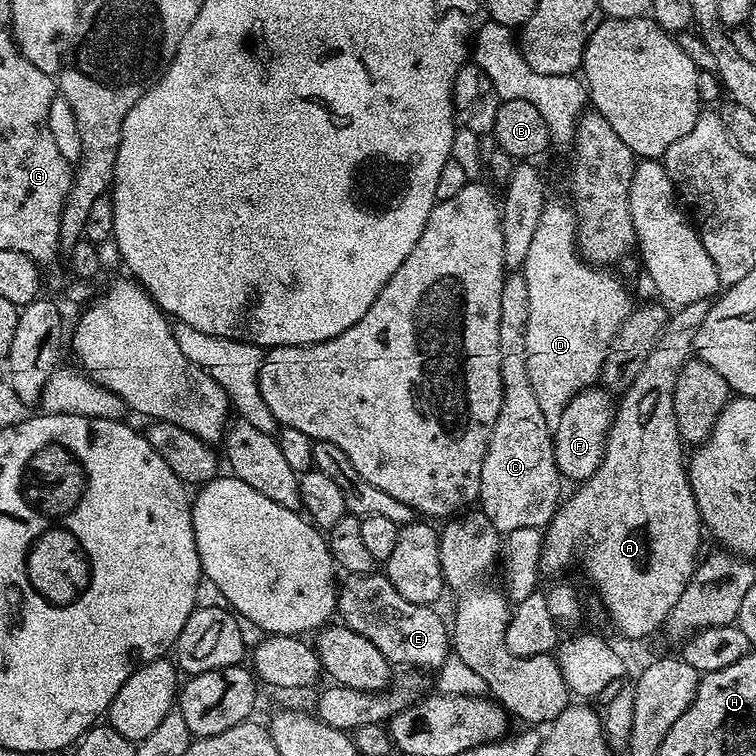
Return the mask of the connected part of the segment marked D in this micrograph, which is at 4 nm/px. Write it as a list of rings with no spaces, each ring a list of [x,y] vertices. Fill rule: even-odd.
[[[554,199],[544,205],[522,269],[529,295],[526,362],[539,409],[552,430],[558,426],[562,410],[570,406],[570,398],[599,381],[610,342],[634,307],[627,286],[612,273],[615,271],[590,264],[581,256],[576,246],[578,216],[569,208]]]

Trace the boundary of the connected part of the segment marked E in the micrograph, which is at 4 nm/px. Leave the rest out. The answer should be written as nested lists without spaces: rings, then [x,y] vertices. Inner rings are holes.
[[[380,570],[363,572],[360,576],[345,575],[336,594],[336,612],[339,619],[350,630],[362,634],[362,638],[370,638],[370,642],[374,642],[374,646],[378,646],[378,650],[382,650],[384,657],[393,666],[405,664],[408,668],[439,670],[448,663],[450,628],[447,623],[444,625],[443,618],[435,612],[436,610],[431,604],[409,602],[406,598],[402,598],[402,594],[398,594],[398,590],[394,590],[390,578]]]

